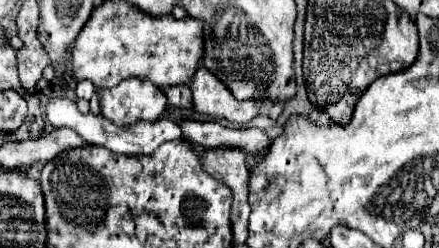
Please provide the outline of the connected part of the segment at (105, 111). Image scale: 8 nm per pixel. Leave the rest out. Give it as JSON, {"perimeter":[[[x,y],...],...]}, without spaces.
{"perimeter":[[[127,78],[113,88],[97,88],[97,94],[101,100],[101,114],[117,126],[129,126],[141,120],[155,122],[167,106],[165,94],[155,84],[147,80],[139,80],[139,78]]]}

